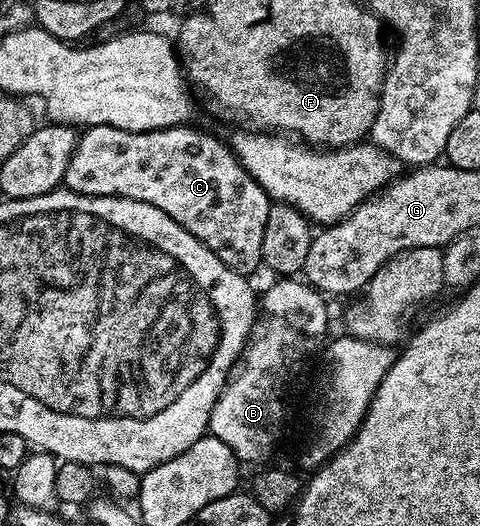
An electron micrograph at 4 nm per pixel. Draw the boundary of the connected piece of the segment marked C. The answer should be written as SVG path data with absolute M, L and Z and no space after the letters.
M192 124L171 126L165 130L123 130L113 126L89 126L83 131L72 154L70 164L64 173L63 185L74 192L88 190L88 198L97 198L100 194L136 194L136 198L148 198L156 206L164 206L168 214L176 214L188 230L196 230L200 238L220 250L232 266L252 272L262 262L263 238L266 232L267 214L270 199L263 189L240 164L236 151L227 141L215 138L212 134L203 134L195 130Z

